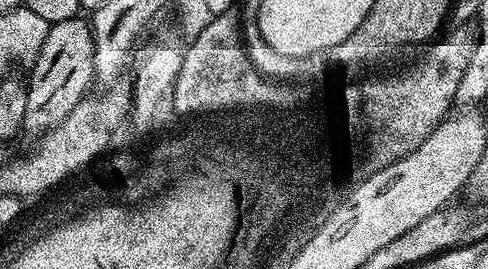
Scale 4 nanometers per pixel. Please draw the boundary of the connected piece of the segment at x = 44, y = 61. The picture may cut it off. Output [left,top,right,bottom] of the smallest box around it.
[26,17,95,136]

